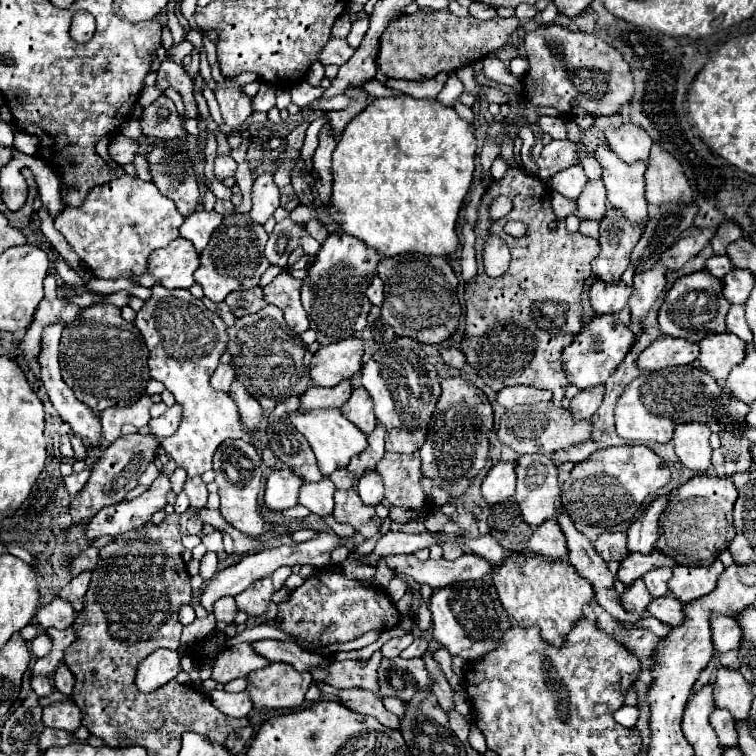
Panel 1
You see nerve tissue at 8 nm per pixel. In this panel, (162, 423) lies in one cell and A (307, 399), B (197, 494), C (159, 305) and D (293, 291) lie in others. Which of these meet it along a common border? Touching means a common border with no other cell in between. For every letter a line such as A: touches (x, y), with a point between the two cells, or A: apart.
A: apart
B: apart
C: touches (179, 422)
D: apart

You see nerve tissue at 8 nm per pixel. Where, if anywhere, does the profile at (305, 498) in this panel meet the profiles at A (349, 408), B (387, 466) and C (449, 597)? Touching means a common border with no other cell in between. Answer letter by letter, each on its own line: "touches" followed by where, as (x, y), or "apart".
A: apart
B: apart
C: apart

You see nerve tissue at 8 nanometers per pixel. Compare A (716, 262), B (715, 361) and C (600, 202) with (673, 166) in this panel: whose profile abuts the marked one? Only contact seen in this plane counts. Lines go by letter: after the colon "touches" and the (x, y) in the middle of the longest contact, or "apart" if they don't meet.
A: apart
B: apart
C: apart

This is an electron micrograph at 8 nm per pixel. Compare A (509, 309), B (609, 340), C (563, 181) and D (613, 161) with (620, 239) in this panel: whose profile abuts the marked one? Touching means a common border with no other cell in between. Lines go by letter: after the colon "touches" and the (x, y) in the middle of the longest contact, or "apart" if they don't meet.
A: touches (595, 256)
B: apart
C: apart
D: touches (625, 216)

